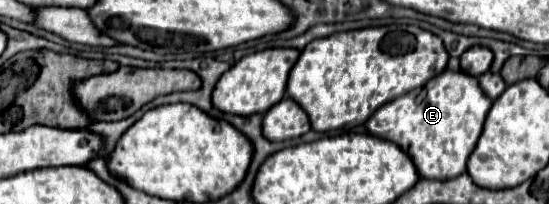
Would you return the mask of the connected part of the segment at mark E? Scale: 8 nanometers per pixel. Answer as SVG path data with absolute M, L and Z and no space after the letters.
M446 69L424 87L376 109L366 123L366 131L374 137L396 143L408 153L420 179L446 181L466 171L468 155L476 147L490 107L492 101L480 91L480 85L472 75Z

